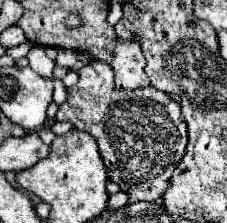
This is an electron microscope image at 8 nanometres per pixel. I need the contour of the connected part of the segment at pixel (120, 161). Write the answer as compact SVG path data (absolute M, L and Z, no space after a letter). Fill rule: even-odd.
M90 61L80 71L80 81L68 89L68 101L60 105L56 121L70 121L76 129L90 133L106 163L108 175L122 191L130 195L128 201L158 201L168 187L170 175L184 157L188 131L180 105L156 87L144 89L116 89L114 71L110 65Z

